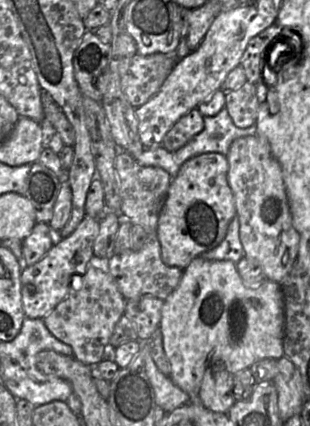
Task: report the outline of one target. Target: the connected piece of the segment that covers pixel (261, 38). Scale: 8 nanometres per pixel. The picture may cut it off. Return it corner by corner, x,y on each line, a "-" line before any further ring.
274,23
250,39
239,64
244,70
246,82
262,88
265,68
268,71
269,66
267,64
268,51
278,45
274,43
274,40
275,42
284,41
285,38
293,38
290,28

